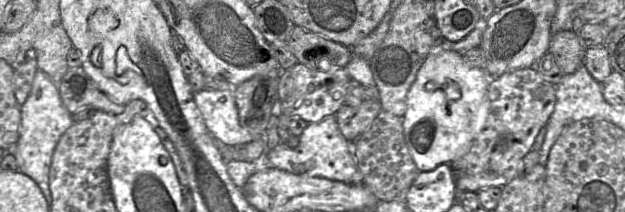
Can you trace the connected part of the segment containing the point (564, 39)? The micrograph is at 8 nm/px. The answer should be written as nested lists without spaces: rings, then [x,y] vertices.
[[[562,30],[552,35],[549,52],[564,74],[574,73],[584,63],[588,47],[572,30]]]

